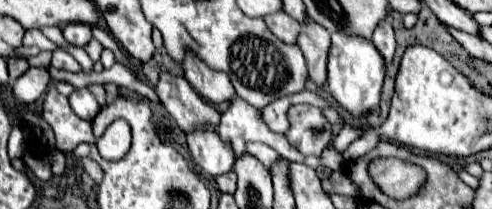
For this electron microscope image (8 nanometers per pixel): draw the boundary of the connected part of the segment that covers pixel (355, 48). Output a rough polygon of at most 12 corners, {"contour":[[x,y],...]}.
{"contour":[[332,33],[328,91],[354,117],[376,111],[384,59]]}

